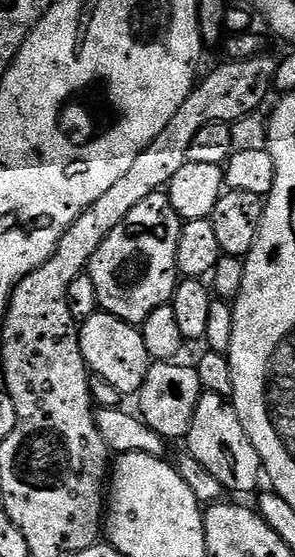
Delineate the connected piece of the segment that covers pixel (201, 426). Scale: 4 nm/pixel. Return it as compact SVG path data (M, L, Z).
M201 392L194 419L188 428L186 444L187 452L192 453L194 459L198 459L198 463L202 463L202 467L206 467L206 471L210 471L210 475L214 475L214 479L218 479L218 483L222 483L229 494L255 494L261 488L260 456L258 451L254 451L254 443L250 443L242 427L242 419L238 419L238 411L229 398Z

